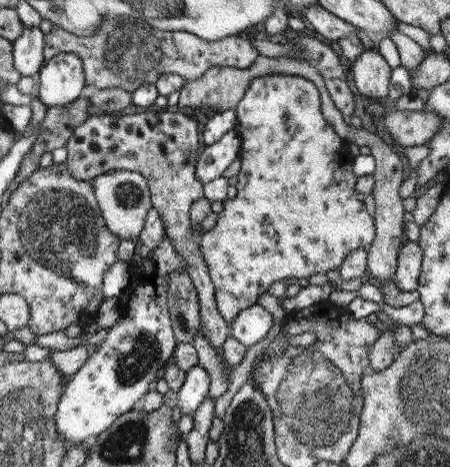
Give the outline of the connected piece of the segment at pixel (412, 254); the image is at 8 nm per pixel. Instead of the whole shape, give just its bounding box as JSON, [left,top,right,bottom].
[394,241,424,291]

